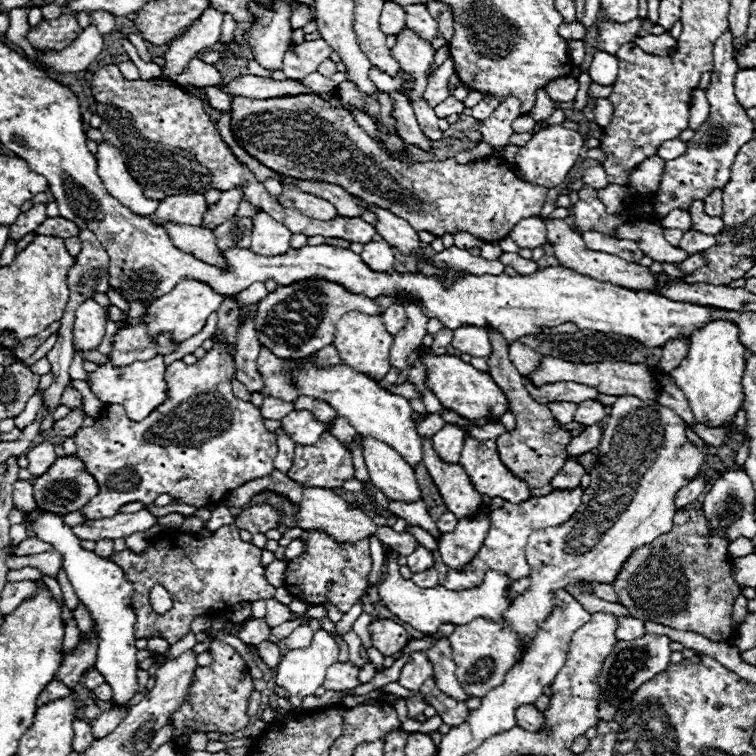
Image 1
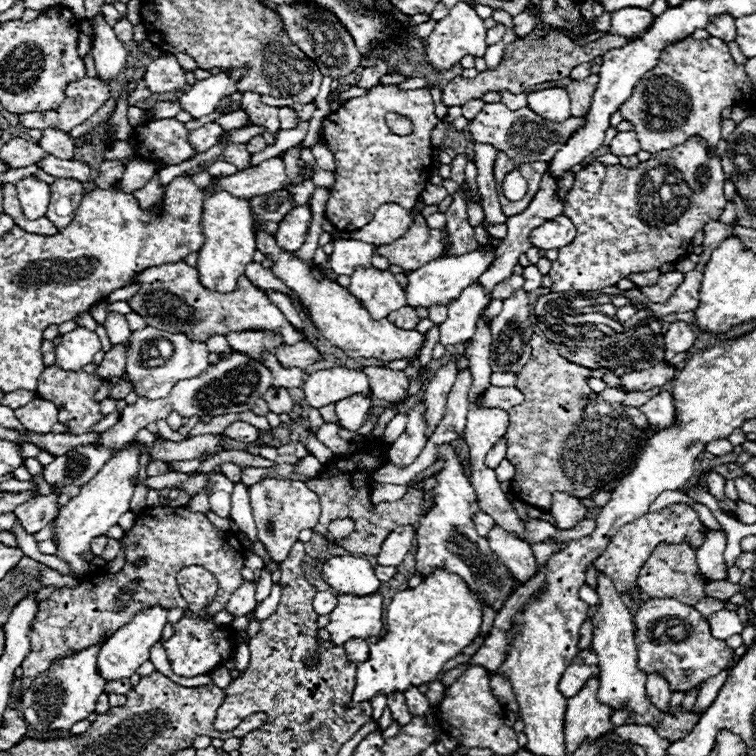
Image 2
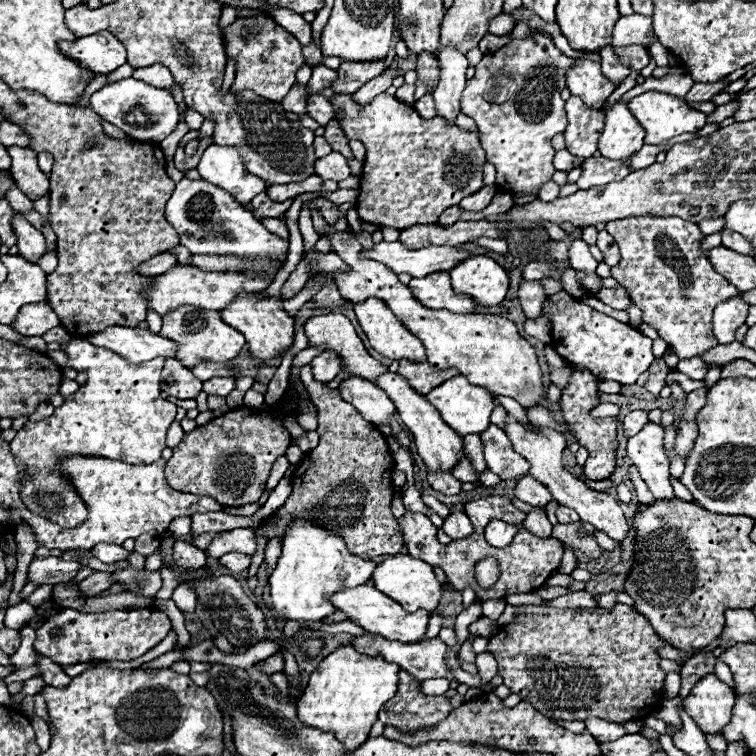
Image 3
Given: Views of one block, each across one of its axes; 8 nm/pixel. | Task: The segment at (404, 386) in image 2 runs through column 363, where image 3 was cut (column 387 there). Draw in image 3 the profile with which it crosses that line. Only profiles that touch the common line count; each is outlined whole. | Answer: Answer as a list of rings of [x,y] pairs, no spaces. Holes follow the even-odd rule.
[[[326,312],[326,314],[312,316],[304,324],[304,330],[306,330],[306,336],[308,336],[308,346],[324,346],[324,350],[336,352],[338,356],[342,356],[344,368],[348,372],[354,372],[356,376],[366,378],[366,380],[376,380],[374,376],[380,376],[380,372],[388,372],[386,366],[382,366],[378,360],[374,360],[368,354],[368,350],[364,348],[362,340],[358,338],[352,322],[344,314],[340,314],[340,312]]]

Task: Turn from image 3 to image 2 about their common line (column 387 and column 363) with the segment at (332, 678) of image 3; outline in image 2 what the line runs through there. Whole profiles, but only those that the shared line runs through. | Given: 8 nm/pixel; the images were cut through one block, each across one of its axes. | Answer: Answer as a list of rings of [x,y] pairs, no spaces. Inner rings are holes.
[[[438,570],[436,574],[426,578],[418,588],[398,592],[386,608],[386,628],[384,628],[386,634],[376,644],[370,644],[368,660],[358,664],[358,682],[348,708],[358,706],[360,702],[372,700],[378,692],[384,696],[390,696],[392,692],[404,694],[410,686],[434,682],[436,676],[442,672],[444,664],[456,654],[460,654],[478,636],[480,624],[482,624],[480,604],[476,596],[466,588],[464,580],[458,580],[456,574]]]

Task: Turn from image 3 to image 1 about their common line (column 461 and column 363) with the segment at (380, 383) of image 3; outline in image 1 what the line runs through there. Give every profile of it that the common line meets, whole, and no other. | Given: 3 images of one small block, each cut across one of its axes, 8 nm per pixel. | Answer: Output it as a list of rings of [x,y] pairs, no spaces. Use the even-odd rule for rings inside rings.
[[[364,436],[362,452],[370,482],[376,484],[376,488],[382,490],[388,498],[400,502],[414,502],[422,498],[414,470],[388,444],[372,436]]]

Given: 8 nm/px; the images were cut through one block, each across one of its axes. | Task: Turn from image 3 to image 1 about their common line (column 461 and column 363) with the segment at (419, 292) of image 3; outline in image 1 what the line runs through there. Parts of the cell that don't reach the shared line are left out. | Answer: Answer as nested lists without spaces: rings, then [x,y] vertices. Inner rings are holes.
[[[302,280],[288,286],[278,286],[274,292],[270,292],[264,300],[258,302],[258,340],[260,344],[268,346],[278,358],[306,358],[332,344],[338,320],[350,310],[362,314],[380,314],[380,306],[376,300],[366,298],[364,294],[348,292],[342,284],[336,282]]]

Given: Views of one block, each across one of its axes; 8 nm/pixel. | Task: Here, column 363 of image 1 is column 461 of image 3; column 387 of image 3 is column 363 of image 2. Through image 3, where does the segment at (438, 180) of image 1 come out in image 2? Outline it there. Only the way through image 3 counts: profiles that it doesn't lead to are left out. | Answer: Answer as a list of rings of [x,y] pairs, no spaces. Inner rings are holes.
[[[376,84],[366,94],[358,96],[358,98],[350,98],[336,112],[332,112],[324,120],[322,136],[320,136],[320,140],[324,140],[328,144],[328,148],[332,150],[332,154],[336,158],[336,170],[334,170],[336,182],[332,188],[328,188],[330,198],[326,204],[326,218],[338,230],[352,232],[352,230],[368,224],[382,204],[400,204],[402,208],[414,208],[416,200],[420,198],[420,192],[426,188],[428,178],[432,174],[430,172],[432,170],[430,132],[436,124],[438,124],[438,118],[434,114],[434,102],[432,102],[430,92],[426,88],[400,90],[396,84],[388,84],[388,86]],[[388,112],[398,112],[398,114],[410,116],[410,120],[414,122],[414,132],[410,136],[392,134],[384,122]]]

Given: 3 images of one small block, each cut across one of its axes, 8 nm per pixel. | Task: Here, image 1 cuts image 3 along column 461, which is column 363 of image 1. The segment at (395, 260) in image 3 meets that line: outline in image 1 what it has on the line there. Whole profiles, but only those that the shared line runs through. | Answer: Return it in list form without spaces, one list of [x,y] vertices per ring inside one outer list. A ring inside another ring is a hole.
[[[368,242],[360,254],[364,264],[368,264],[374,272],[390,272],[394,264],[392,246],[388,242]]]

